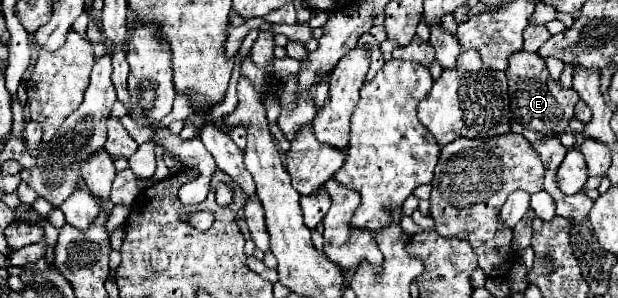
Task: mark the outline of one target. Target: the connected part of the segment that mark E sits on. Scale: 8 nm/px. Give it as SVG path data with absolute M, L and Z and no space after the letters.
M520 49L510 55L508 69L508 93L510 93L510 109L512 109L512 131L524 135L528 141L540 141L544 137L562 135L568 129L568 123L574 117L574 105L578 103L578 93L574 89L564 89L558 81L554 81L546 69L546 61L536 53L528 53Z

